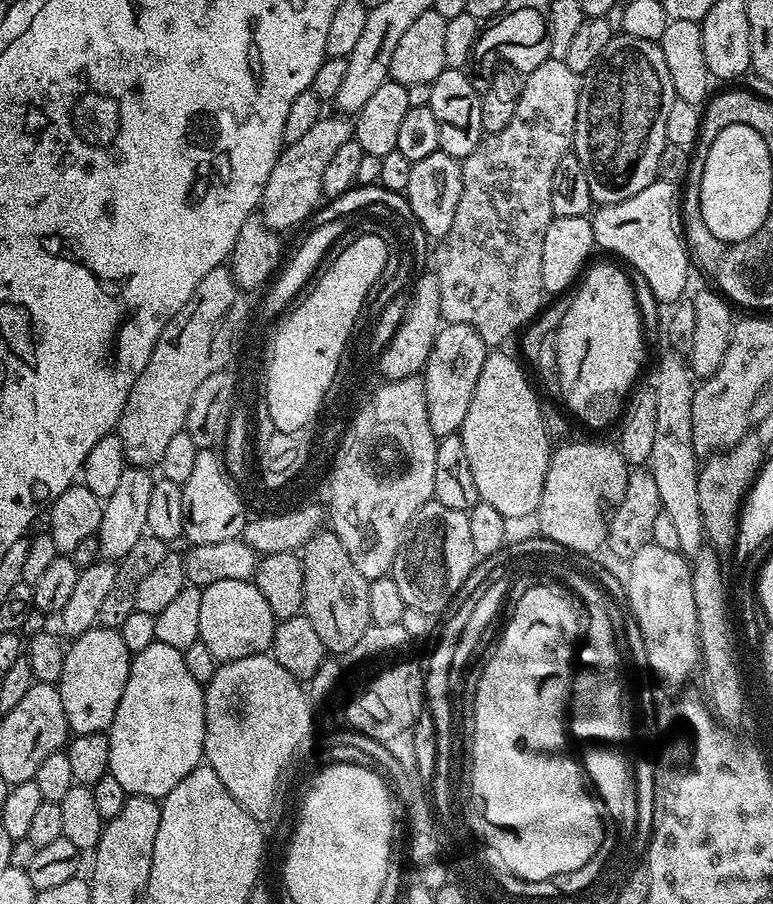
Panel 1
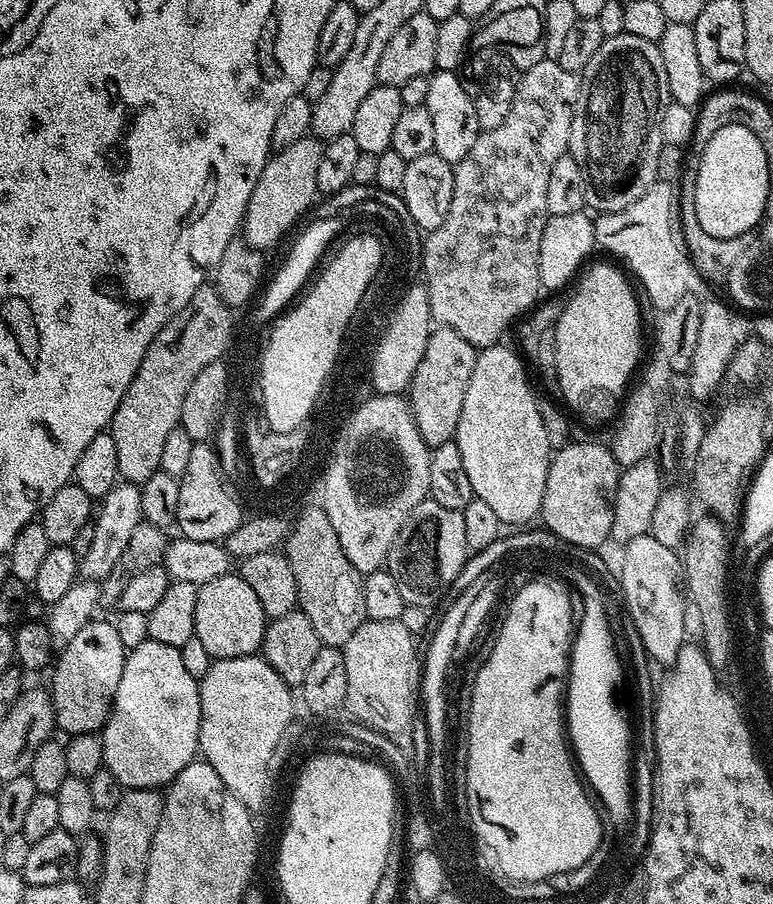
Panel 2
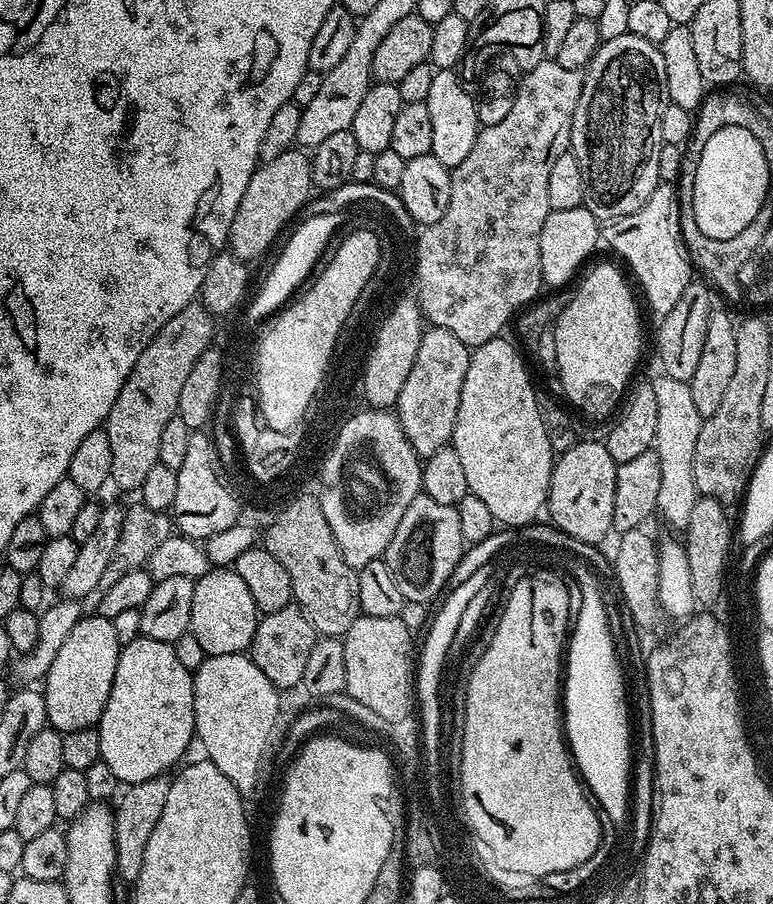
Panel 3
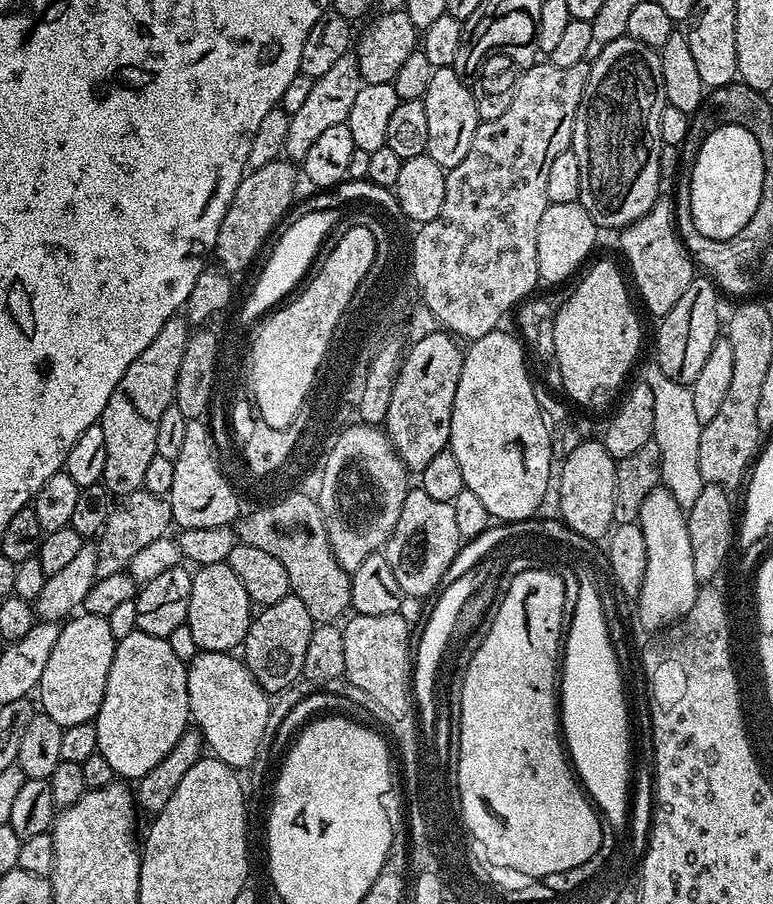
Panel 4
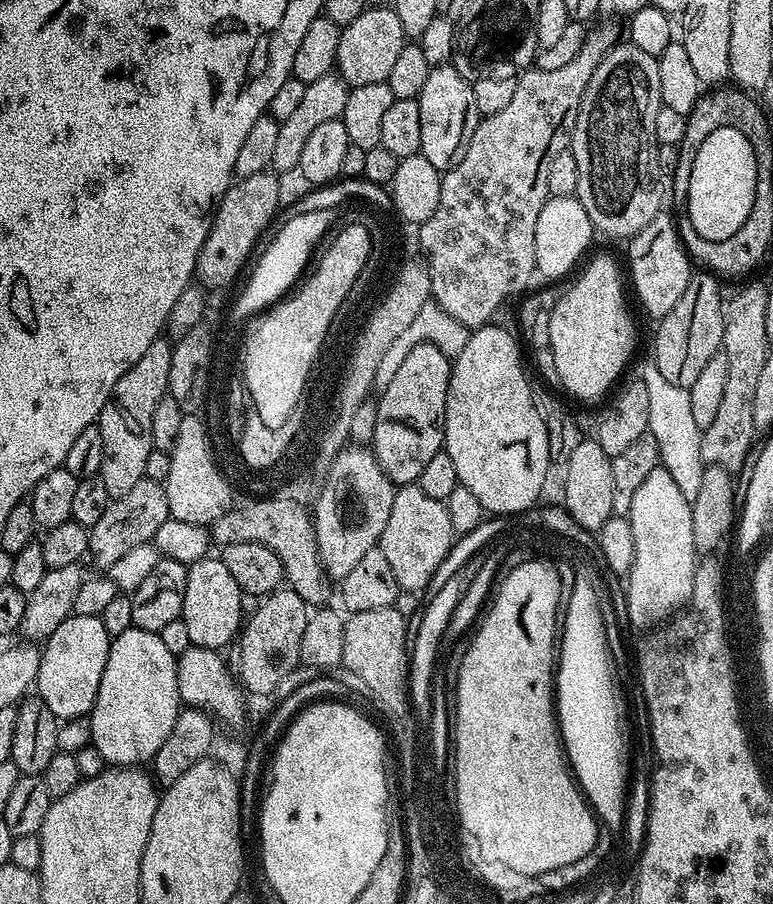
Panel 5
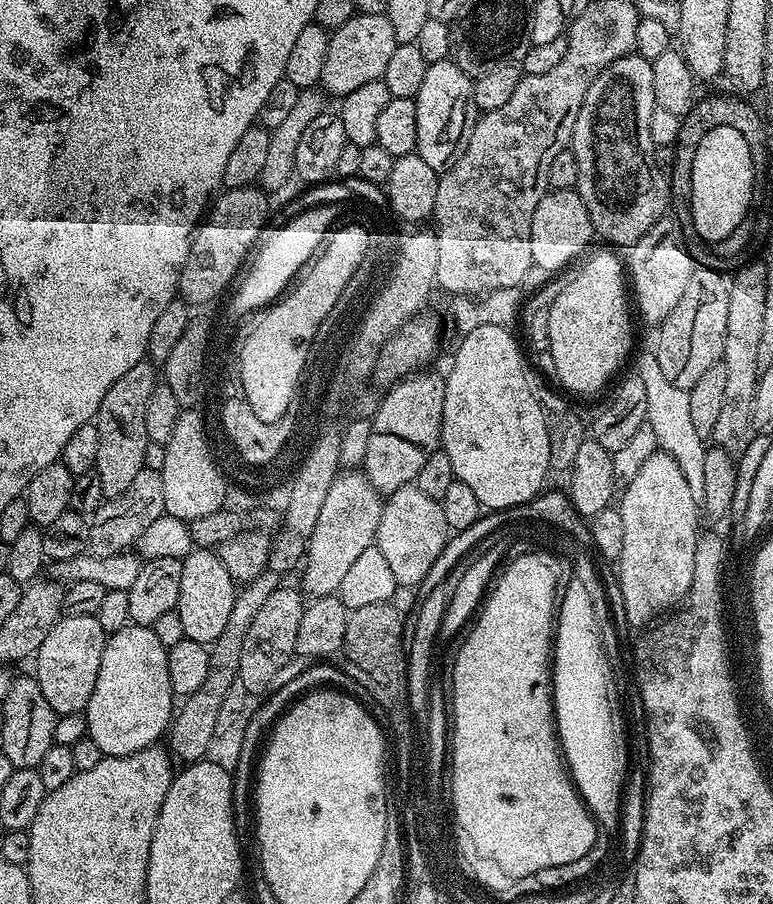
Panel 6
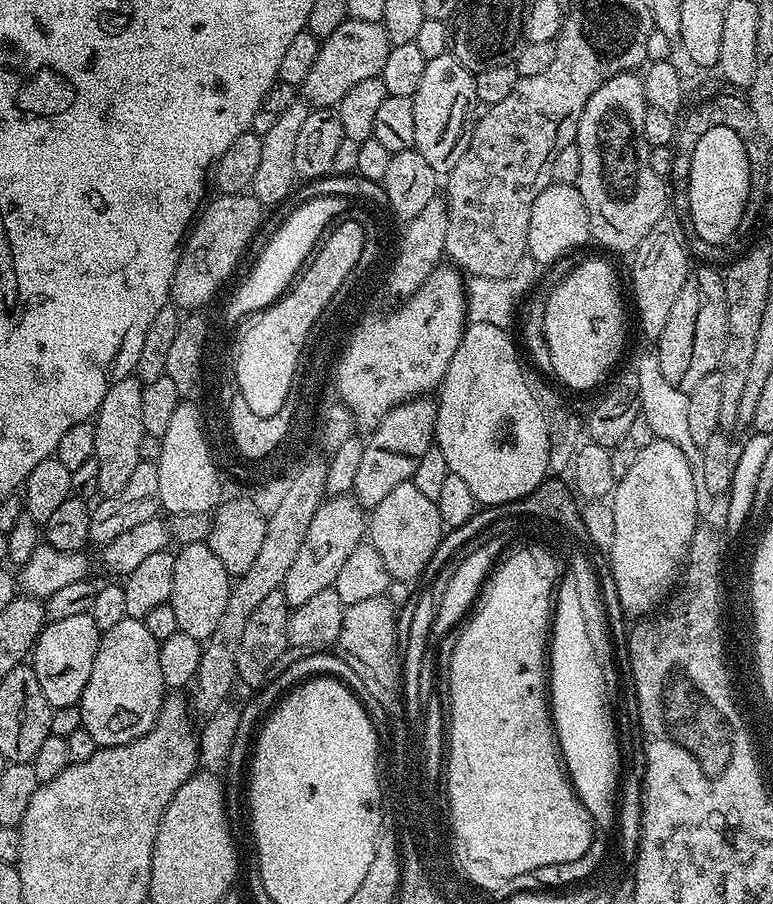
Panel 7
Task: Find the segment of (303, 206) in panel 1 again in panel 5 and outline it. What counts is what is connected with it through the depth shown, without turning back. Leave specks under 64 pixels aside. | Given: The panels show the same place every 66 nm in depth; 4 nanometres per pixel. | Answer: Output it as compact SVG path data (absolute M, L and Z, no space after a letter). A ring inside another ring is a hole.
M269 170L239 177L228 187L216 205L212 229L198 254L196 276L201 285L212 290L224 290L236 275L244 272L250 250L261 243L260 235L267 230L268 223L271 225L275 221L282 207L279 179L281 177L275 171Z

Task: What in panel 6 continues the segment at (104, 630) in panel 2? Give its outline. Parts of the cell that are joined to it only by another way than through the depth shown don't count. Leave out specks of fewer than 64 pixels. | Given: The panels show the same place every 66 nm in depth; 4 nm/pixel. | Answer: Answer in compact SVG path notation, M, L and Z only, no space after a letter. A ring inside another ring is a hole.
M61 615L59 622L46 634L40 649L34 653L36 681L42 686L42 695L55 710L57 716L83 712L94 694L94 682L98 682L98 666L102 666L102 650L106 634L94 616Z

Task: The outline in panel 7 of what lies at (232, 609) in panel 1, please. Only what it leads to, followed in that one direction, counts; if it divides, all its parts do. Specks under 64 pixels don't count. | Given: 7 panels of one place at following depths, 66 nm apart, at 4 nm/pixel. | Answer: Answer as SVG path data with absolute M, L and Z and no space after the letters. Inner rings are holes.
M207 543L185 544L179 551L175 553L174 588L170 602L178 617L180 631L190 634L190 638L205 642L214 633L214 628L226 611L227 598L233 585L226 566L218 562L218 554L214 554Z

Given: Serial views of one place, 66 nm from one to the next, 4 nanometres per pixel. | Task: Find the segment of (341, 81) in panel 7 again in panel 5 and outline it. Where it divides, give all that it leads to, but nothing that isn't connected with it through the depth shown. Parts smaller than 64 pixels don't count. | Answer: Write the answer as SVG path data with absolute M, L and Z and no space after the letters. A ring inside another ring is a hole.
M370 6L365 12L358 14L354 22L341 27L335 71L349 89L383 84L387 81L398 54L402 54L405 43L406 37L398 14L390 6Z

